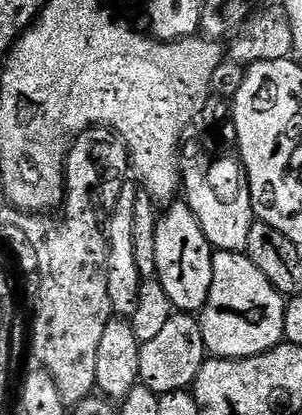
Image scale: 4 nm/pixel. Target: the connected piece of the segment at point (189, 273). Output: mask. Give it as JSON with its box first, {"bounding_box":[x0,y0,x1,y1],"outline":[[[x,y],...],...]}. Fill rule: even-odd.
{"bounding_box":[155,201,215,315],"outline":[[[174,201],[166,210],[169,211],[158,217],[155,232],[156,281],[160,282],[163,292],[167,292],[174,311],[196,315],[207,304],[211,292],[215,251],[188,202]]]}

